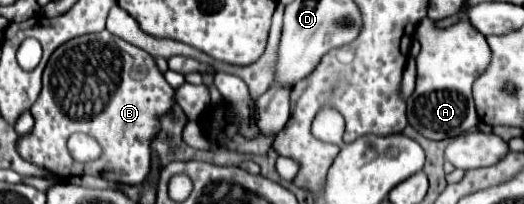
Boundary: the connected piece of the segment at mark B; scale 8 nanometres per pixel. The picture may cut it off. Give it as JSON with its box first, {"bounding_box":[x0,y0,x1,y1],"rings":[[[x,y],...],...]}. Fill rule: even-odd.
{"bounding_box":[19,31,175,183],"rings":[[[109,31],[81,35],[57,47],[49,57],[43,71],[41,95],[31,109],[35,129],[29,137],[19,139],[19,153],[25,161],[45,167],[61,179],[89,173],[105,175],[119,183],[141,183],[151,169],[151,141],[161,129],[159,117],[169,113],[173,105],[175,89],[159,73],[149,53]],[[91,115],[105,119],[91,119]],[[91,121],[103,121],[93,123],[93,127],[99,127],[95,133],[91,133]],[[79,131],[97,137],[103,149],[99,159],[79,163],[71,157],[67,139]]]}

